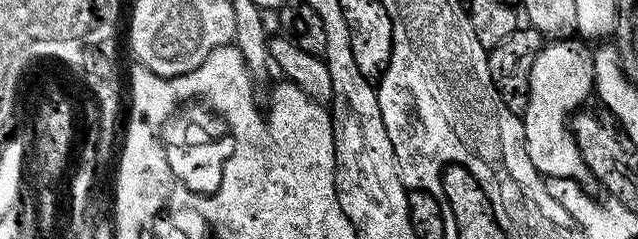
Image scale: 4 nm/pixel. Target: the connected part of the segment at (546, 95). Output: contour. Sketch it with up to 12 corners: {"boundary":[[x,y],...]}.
{"boundary":[[550,40],[532,64],[528,160],[546,178],[588,174],[572,115],[595,93],[594,56]]}

